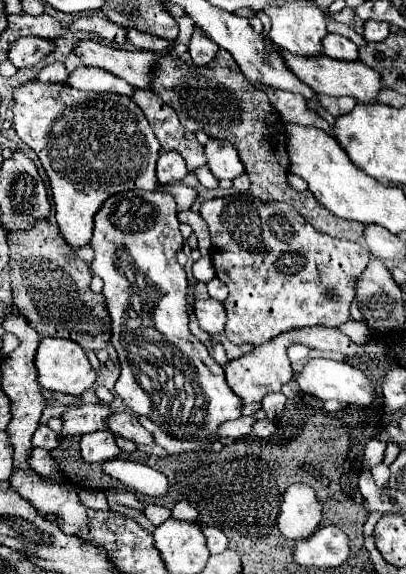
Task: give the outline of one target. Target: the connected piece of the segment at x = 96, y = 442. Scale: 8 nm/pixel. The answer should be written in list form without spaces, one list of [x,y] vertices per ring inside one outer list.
[[[97,430],[93,434],[81,436],[81,456],[85,462],[105,462],[119,456],[119,448],[109,430]]]

